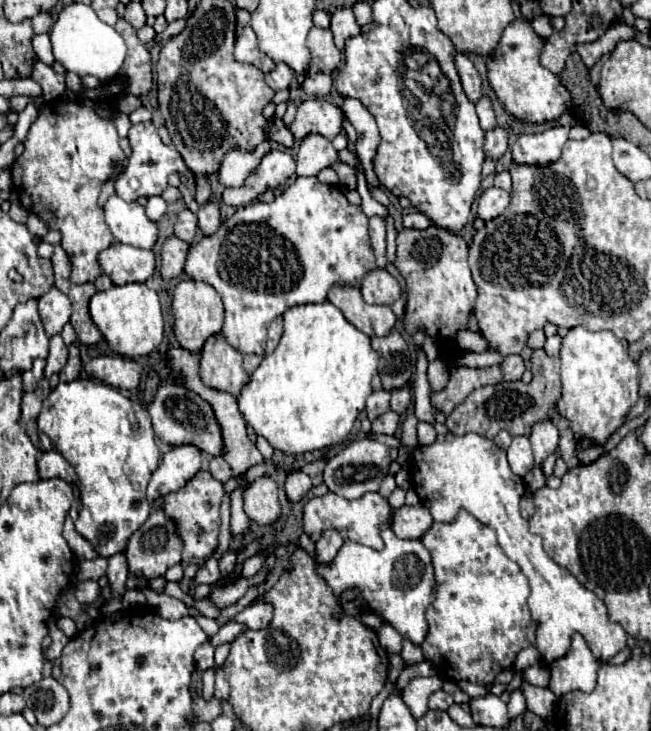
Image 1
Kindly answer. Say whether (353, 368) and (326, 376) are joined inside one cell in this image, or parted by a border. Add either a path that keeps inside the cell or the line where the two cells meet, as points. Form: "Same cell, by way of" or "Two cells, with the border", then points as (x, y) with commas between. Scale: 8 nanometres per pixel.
Same cell, by way of (347, 376)

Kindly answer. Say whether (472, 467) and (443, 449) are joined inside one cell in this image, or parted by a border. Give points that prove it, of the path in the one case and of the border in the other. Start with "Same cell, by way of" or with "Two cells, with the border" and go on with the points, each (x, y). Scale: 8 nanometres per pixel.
Same cell, by way of (458, 458)

